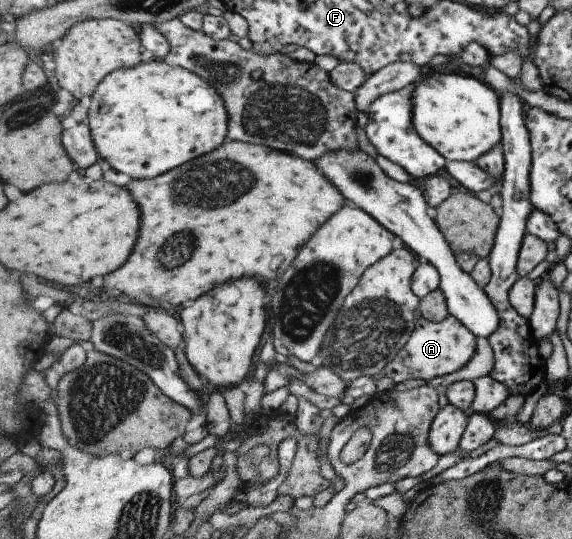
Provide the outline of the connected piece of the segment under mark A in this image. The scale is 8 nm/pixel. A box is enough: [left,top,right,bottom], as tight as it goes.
[383,314,476,385]

